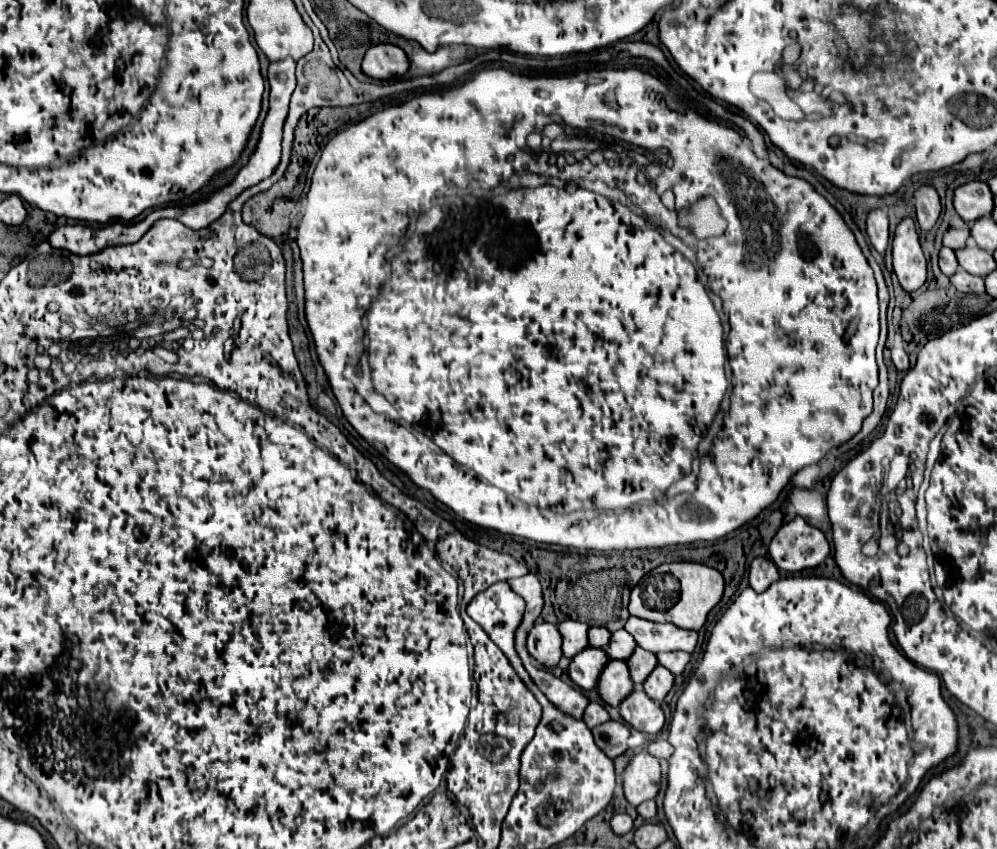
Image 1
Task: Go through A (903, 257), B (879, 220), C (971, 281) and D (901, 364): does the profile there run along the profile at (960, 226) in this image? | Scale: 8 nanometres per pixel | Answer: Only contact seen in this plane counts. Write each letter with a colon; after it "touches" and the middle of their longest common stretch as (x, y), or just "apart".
A: apart
B: apart
C: apart
D: apart

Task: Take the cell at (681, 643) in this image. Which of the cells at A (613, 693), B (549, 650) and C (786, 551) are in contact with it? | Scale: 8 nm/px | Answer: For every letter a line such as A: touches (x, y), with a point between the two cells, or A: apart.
A: apart
B: apart
C: apart

